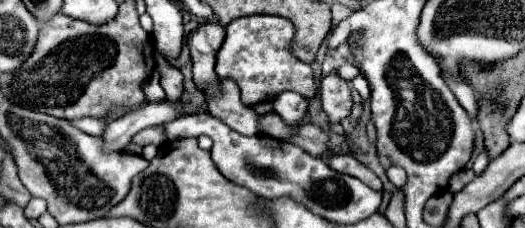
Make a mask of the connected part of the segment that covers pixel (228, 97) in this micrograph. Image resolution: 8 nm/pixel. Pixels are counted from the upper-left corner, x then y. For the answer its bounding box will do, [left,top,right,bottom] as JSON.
[205,78,259,136]

